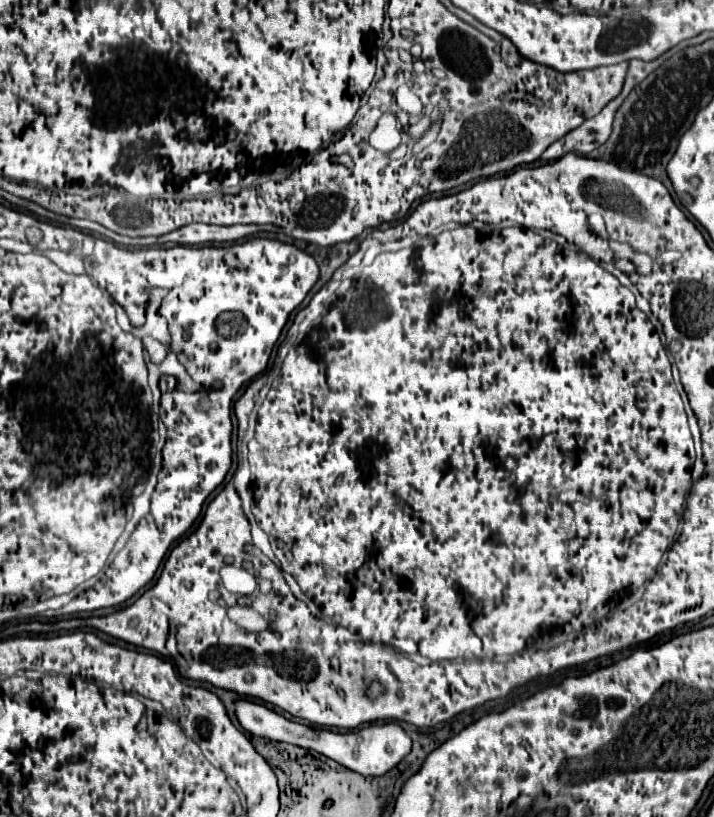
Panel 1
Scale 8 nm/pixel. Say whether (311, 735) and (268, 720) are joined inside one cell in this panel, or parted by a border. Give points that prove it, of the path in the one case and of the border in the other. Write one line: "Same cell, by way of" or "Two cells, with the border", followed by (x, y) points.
Same cell, by way of (290, 728)

